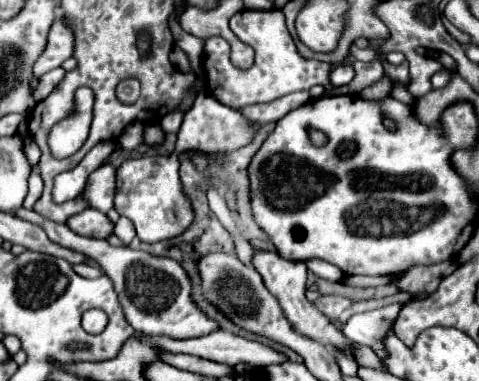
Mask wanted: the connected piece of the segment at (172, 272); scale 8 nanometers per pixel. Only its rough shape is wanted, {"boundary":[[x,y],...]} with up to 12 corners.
{"boundary":[[24,207],[48,239],[88,255],[144,335],[220,329],[176,259],[76,235]]}

